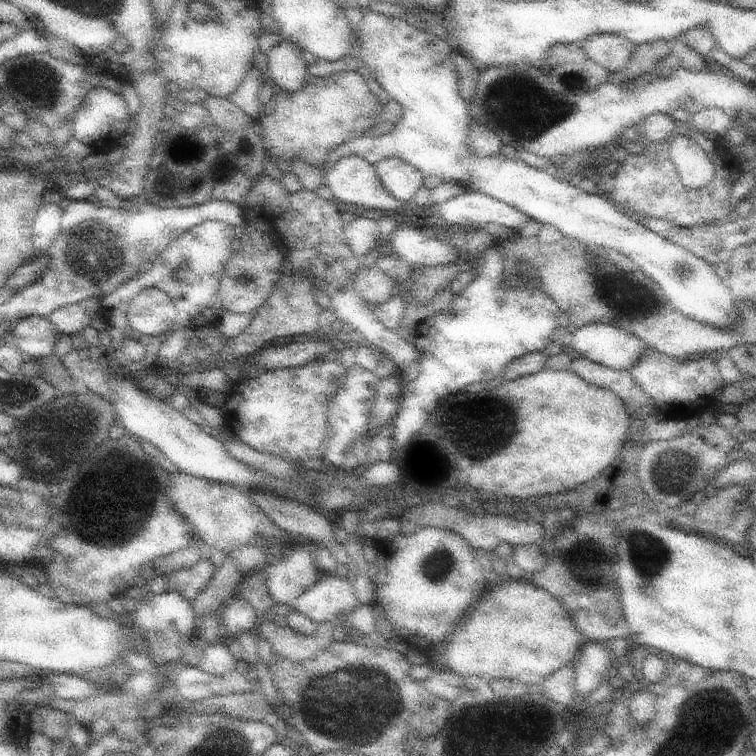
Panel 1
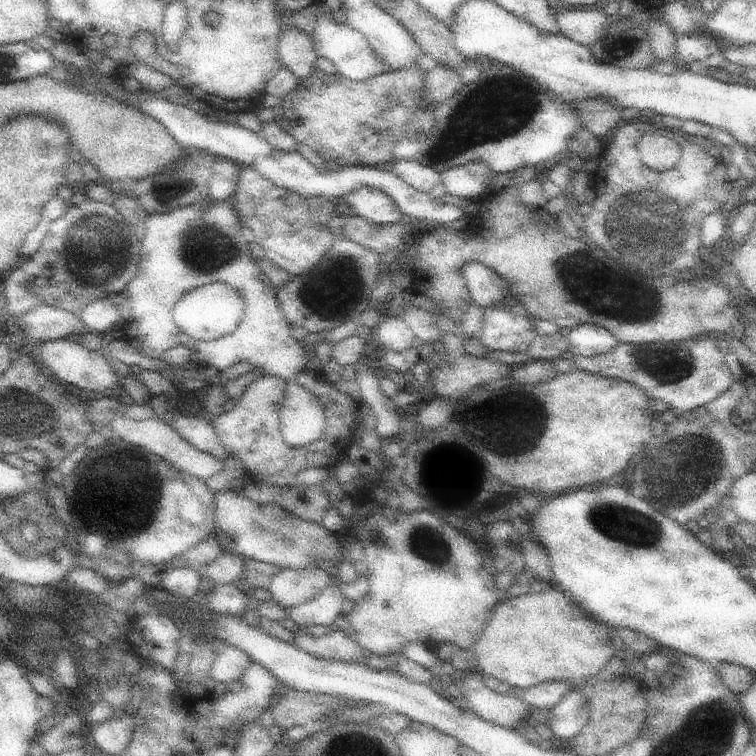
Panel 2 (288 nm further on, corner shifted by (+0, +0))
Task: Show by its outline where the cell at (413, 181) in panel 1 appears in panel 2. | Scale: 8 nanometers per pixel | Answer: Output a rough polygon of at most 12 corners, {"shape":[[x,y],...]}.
{"shape":[[413,160],[389,168],[411,188],[429,194],[441,182],[435,168]]}

